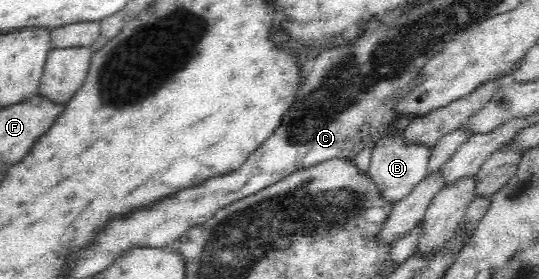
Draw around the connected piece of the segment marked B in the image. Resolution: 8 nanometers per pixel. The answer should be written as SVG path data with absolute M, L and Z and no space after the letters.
M398 114L387 116L383 120L383 128L389 129L389 132L371 144L368 168L368 174L376 184L378 191L381 192L380 196L395 203L407 196L427 176L428 164L433 150L433 147L429 145L414 144L410 140L404 140L400 136L403 129L396 127L397 122L401 124Z

